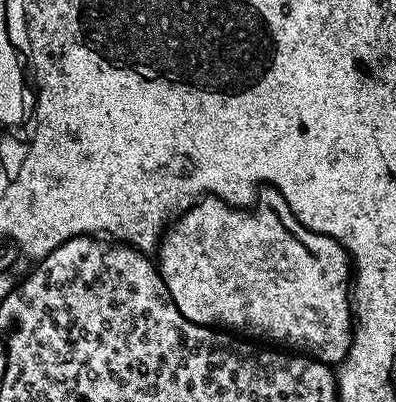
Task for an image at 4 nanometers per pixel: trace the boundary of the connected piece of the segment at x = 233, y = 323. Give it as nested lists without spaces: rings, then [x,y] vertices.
[[[271,187],[261,188],[251,207],[228,205],[225,201],[221,201],[219,197],[211,195],[201,197],[195,205],[191,205],[181,217],[176,218],[165,229],[158,246],[159,253],[158,268],[160,277],[170,291],[170,299],[174,299],[178,311],[182,311],[182,315],[186,315],[186,319],[190,319],[199,325],[220,326],[225,330],[235,331],[237,334],[247,335],[252,339],[265,337],[268,340],[265,342],[271,343],[273,346],[287,347],[289,350],[299,351],[301,354],[315,357],[317,361],[323,361],[325,365],[333,367],[339,366],[346,354],[350,352],[354,332],[354,314],[350,304],[350,258],[348,252],[333,237],[316,233],[313,229],[304,226],[295,213],[290,211],[286,199],[278,190]]]

